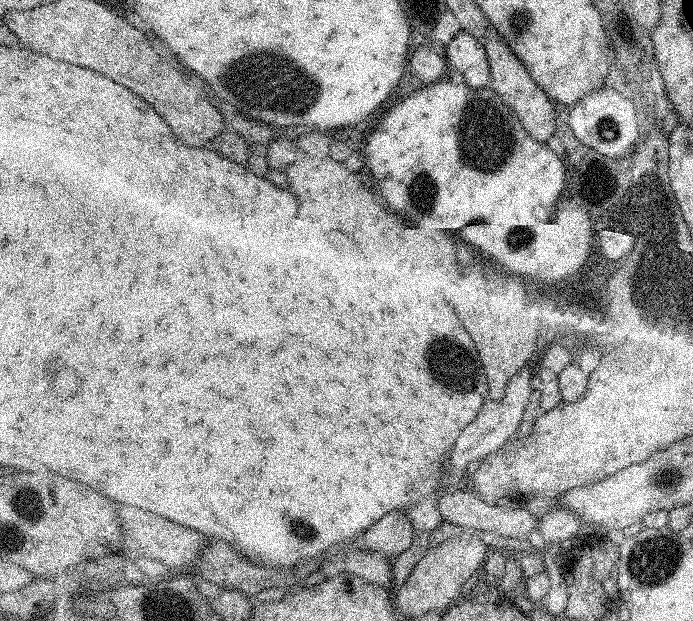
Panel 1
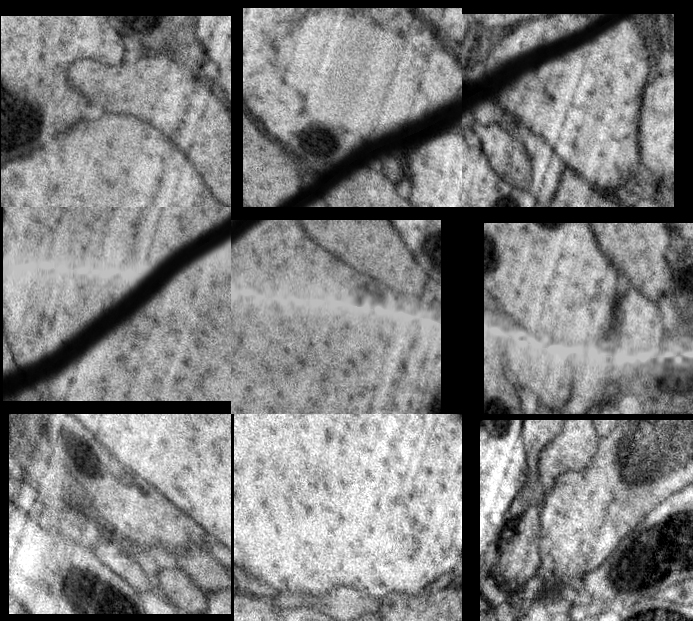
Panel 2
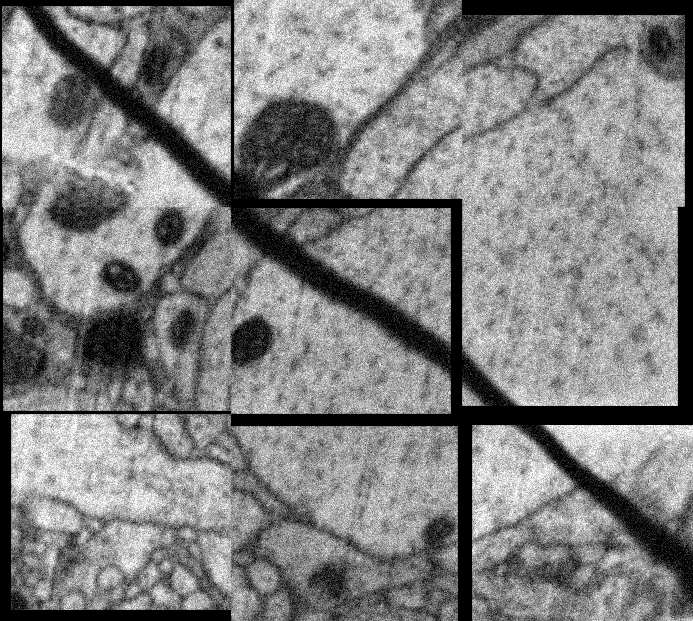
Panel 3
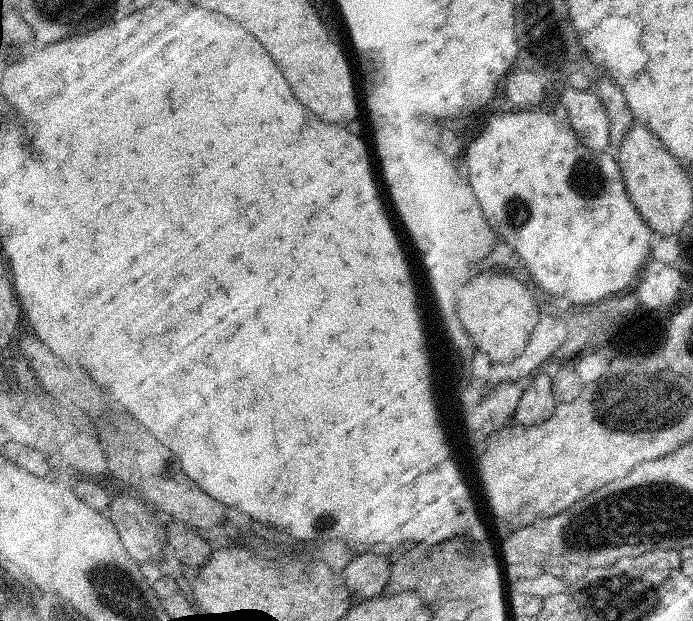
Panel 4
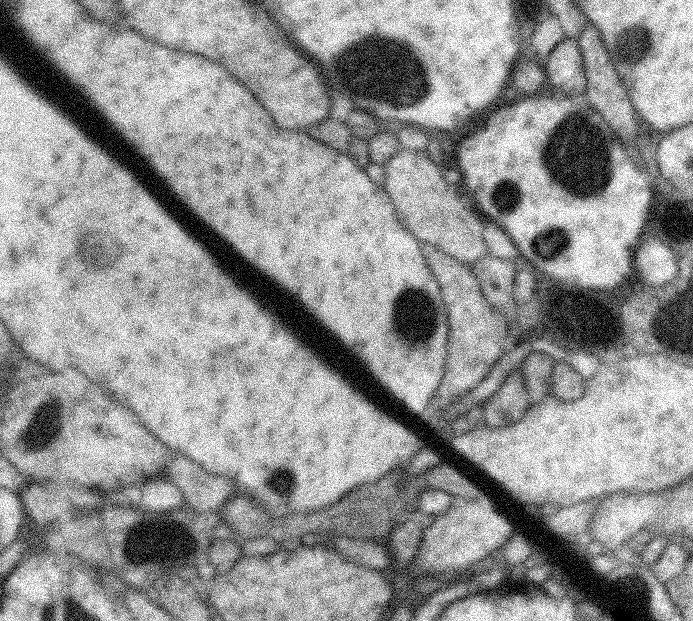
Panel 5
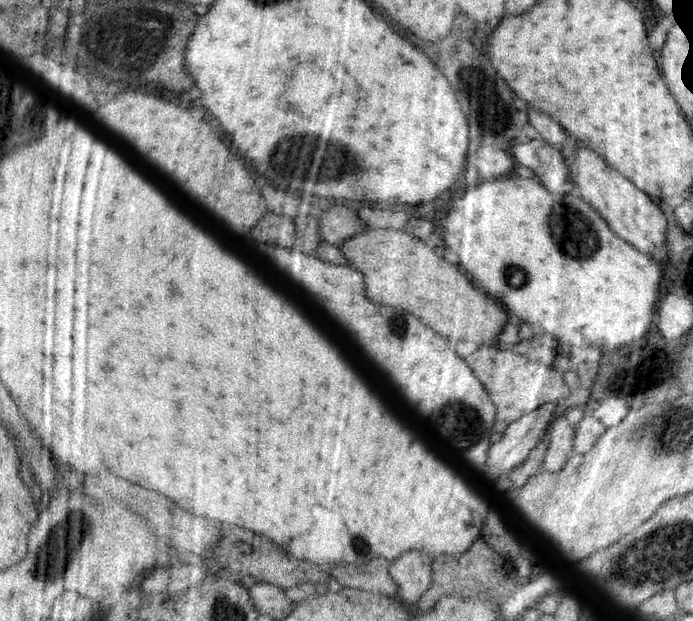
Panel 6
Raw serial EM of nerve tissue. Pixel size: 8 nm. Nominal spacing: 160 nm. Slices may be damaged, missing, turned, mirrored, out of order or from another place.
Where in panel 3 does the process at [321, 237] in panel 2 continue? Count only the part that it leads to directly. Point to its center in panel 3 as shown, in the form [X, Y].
[223, 260]

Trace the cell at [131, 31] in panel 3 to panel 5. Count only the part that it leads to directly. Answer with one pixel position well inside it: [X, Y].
[574, 21]

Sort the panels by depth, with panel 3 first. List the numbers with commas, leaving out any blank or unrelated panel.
3, 5, 1, 6, 4, 2

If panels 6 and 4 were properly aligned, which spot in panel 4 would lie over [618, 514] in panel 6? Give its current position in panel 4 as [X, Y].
[611, 467]

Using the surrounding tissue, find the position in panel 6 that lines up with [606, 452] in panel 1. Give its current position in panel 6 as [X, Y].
[608, 520]

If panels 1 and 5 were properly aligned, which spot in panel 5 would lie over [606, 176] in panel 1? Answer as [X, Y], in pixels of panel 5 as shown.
[684, 217]

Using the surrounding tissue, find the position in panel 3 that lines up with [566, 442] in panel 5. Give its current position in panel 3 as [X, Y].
[119, 459]

